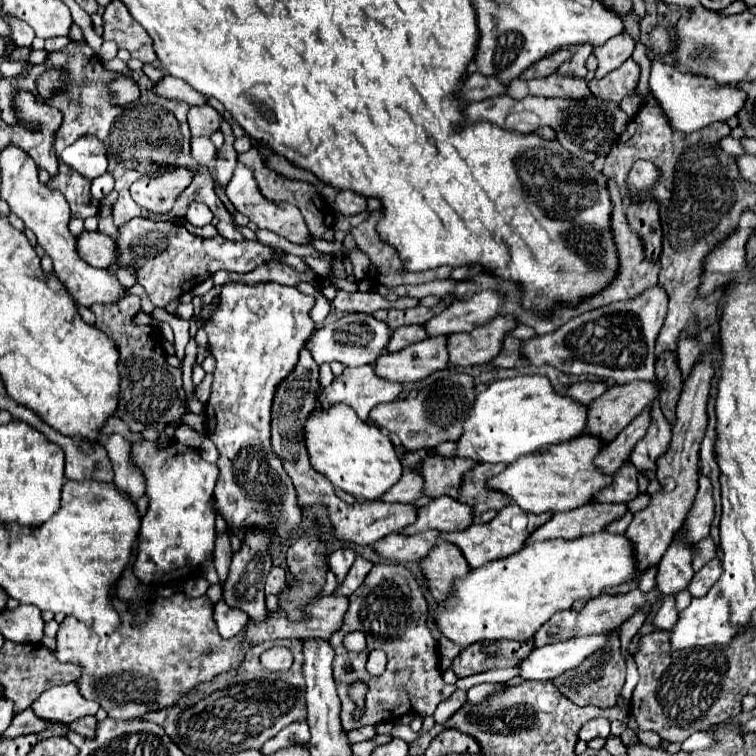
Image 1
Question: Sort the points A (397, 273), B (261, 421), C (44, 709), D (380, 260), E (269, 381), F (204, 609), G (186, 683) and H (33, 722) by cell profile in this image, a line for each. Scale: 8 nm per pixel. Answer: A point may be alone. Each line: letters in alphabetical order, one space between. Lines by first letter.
A D
B E
C
F G
H

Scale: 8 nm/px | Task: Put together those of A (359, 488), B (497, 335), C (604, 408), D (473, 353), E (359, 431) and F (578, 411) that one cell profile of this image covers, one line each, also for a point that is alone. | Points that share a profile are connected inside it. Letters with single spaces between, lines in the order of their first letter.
A E
B D
C
F

